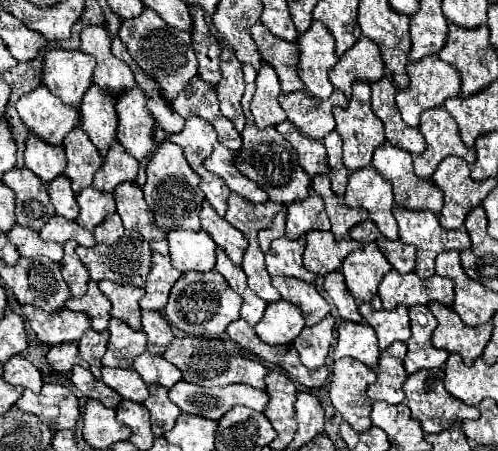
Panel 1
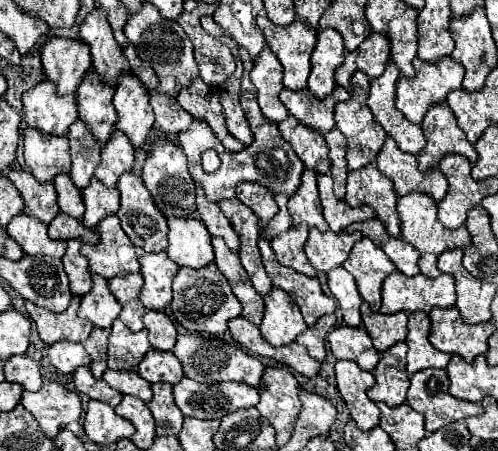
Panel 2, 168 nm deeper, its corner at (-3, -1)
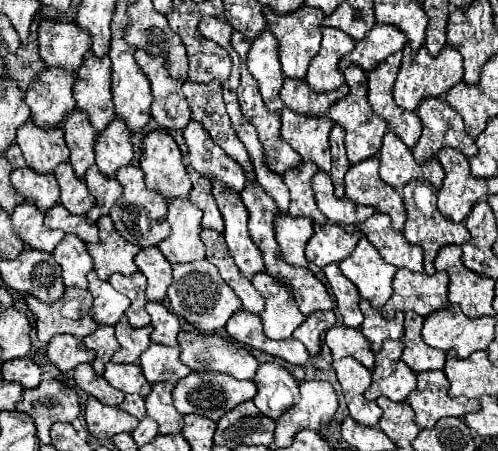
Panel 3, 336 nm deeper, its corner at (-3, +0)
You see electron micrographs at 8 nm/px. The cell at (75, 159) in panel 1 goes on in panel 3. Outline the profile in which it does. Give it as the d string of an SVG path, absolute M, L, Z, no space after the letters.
M72 110L64 122L64 140L70 148L70 164L76 176L82 180L88 166L94 164L94 138L96 130L92 128L88 114L82 110Z

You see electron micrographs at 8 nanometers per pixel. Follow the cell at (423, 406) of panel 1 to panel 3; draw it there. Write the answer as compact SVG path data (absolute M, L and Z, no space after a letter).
M442 370L418 372L418 386L410 392L408 404L412 406L416 418L414 422L420 428L432 428L440 418L446 416L464 416L468 412L478 412L480 402L470 400L466 396L450 398L448 396L448 380Z

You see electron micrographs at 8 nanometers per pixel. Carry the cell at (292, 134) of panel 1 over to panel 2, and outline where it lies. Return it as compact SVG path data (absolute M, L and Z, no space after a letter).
M288 115L282 123L278 123L280 135L292 145L296 155L302 159L302 163L316 171L316 173L328 173L330 171L330 159L328 159L328 145L324 137L310 127L302 125L296 117Z

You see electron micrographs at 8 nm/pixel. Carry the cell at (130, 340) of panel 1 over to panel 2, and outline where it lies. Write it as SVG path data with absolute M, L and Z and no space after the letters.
M120 319L114 321L108 339L108 367L110 369L136 369L146 351L150 349L148 331L132 333Z

